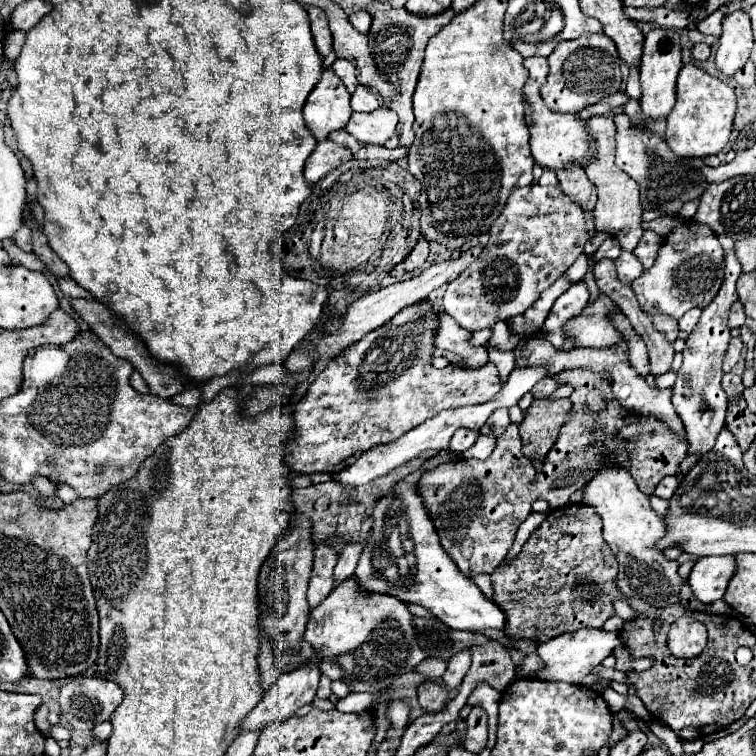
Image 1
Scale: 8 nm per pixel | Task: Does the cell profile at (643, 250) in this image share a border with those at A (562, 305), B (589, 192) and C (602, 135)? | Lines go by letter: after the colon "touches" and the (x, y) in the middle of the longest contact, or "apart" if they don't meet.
A: apart
B: apart
C: touches (639, 240)

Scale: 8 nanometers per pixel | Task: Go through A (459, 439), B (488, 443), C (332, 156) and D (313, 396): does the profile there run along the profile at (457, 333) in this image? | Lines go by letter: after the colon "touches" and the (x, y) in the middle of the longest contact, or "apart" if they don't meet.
A: apart
B: apart
C: apart
D: touches (435, 334)

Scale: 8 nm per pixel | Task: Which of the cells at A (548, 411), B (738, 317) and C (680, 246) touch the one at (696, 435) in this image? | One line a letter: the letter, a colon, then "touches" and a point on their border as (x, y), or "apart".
A: apart
B: touches (728, 313)
C: touches (721, 285)

